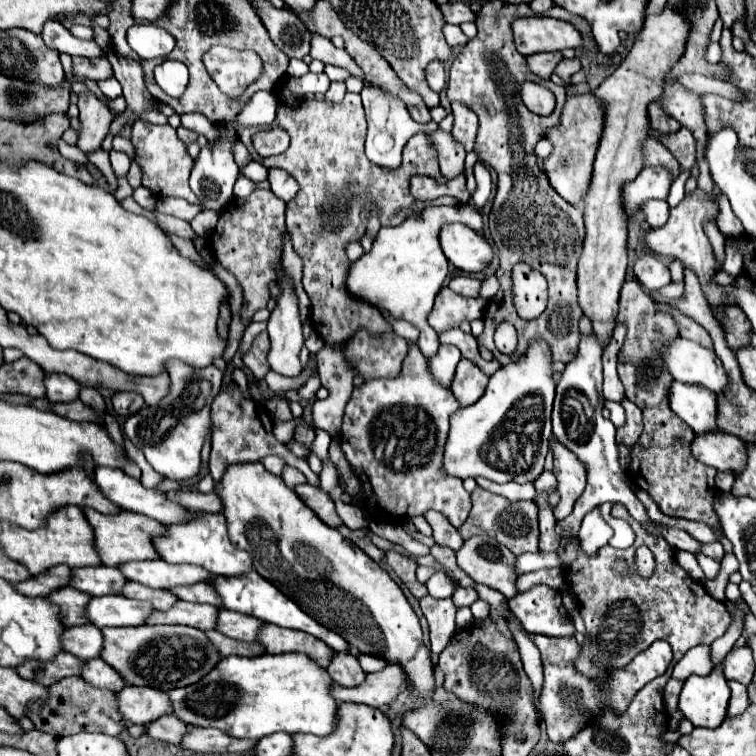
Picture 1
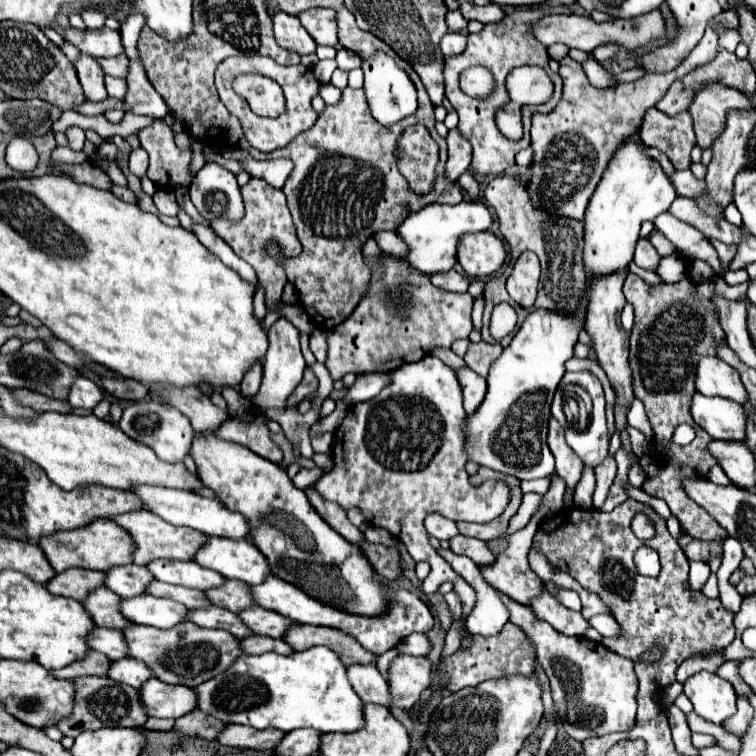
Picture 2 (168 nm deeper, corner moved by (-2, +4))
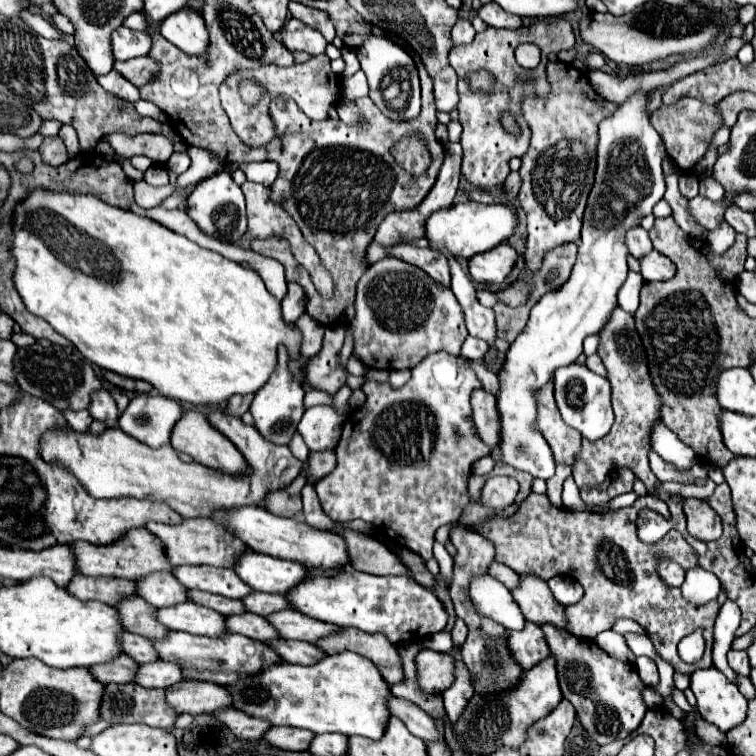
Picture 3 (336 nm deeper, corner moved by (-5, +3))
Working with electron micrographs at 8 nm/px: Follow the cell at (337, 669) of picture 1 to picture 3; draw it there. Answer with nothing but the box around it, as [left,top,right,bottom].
[388,696,442,742]

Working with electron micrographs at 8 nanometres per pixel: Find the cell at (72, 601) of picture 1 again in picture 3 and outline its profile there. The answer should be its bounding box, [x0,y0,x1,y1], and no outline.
[116,596,170,640]

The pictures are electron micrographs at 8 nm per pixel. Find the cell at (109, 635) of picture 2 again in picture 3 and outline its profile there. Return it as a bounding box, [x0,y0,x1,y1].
[122,632,158,664]

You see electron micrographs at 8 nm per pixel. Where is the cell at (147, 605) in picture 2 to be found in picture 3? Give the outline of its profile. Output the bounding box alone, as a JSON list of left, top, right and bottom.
[156,600,228,638]

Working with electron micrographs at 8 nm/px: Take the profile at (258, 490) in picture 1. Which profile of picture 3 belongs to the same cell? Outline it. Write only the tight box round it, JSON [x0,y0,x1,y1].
[170,410,246,474]

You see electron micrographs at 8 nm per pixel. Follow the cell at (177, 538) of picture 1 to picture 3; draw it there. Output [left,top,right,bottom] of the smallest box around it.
[234,552,308,594]

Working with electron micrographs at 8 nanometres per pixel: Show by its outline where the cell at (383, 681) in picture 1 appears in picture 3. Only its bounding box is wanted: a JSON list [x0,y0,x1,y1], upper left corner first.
[416,650,454,692]

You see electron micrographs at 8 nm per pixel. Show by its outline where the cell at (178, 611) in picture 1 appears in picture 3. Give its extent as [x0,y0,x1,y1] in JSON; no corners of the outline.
[228,612,280,642]

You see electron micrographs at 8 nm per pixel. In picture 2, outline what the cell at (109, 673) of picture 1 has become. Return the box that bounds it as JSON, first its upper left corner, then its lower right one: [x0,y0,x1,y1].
[107,657,151,689]

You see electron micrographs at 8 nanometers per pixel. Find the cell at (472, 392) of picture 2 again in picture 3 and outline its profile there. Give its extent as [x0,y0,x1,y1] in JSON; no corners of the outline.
[472,390,500,454]

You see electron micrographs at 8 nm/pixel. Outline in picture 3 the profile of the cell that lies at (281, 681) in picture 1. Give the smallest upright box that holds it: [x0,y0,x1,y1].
[228,652,390,740]

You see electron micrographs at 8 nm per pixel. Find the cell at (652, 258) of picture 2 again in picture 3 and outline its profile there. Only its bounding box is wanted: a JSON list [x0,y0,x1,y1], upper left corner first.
[626,226,652,258]

